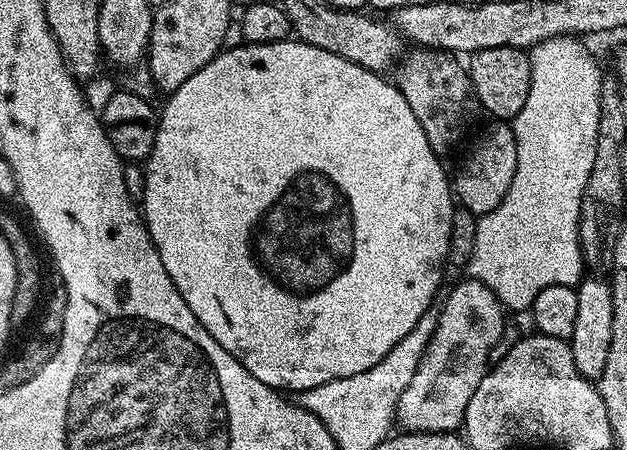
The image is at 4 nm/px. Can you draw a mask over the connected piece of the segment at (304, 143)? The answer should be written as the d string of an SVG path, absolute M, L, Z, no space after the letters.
M297 39L263 45L243 43L234 49L223 48L218 56L212 58L204 67L200 67L200 71L196 71L192 79L184 79L184 83L180 83L180 87L176 87L176 91L165 98L166 106L160 109L156 143L144 162L146 178L144 179L144 195L140 199L140 212L145 220L146 230L150 233L152 243L160 255L160 263L164 263L164 271L168 271L180 295L184 295L184 303L192 307L192 315L200 319L204 331L208 331L208 335L212 335L212 339L216 339L216 343L220 343L220 347L224 347L228 355L232 355L243 367L252 371L252 375L256 375L260 383L273 389L279 391L291 389L291 394L297 395L305 389L320 387L320 383L332 383L332 379L348 379L348 375L360 375L360 371L368 371L368 367L376 367L376 363L380 363L380 359L384 359L384 355L388 355L388 351L392 351L392 347L396 347L396 343L400 343L400 339L404 339L404 335L408 335L408 331L412 331L412 327L420 323L420 315L431 312L433 305L430 304L433 303L434 296L442 285L442 268L448 265L450 232L456 208L456 201L452 196L452 181L450 177L446 178L446 173L438 162L441 161L439 154L432 151L428 143L428 135L424 127L420 127L420 119L412 115L412 107L408 107L408 99L404 99L397 84L390 82L389 85L386 80L385 76L368 71L348 59L340 59L340 55L332 55L332 51L312 47Z

